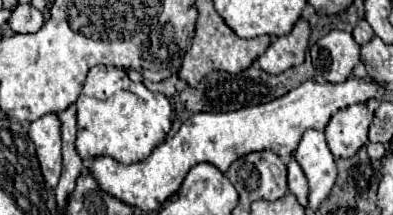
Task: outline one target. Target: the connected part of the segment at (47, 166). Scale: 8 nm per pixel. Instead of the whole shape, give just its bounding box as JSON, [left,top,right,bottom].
[28,113,62,189]

